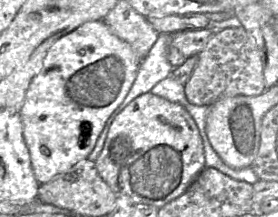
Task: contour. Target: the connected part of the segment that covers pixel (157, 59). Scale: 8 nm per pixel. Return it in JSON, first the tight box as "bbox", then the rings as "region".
{"bbox":[87,33,173,162],"region":[[[159,33],[148,54],[140,61],[136,78],[120,105],[110,114],[97,142],[87,160],[95,162],[99,156],[114,118],[137,96],[151,92],[151,89],[162,79],[171,75],[173,66],[167,59],[168,46],[173,33]]]}

